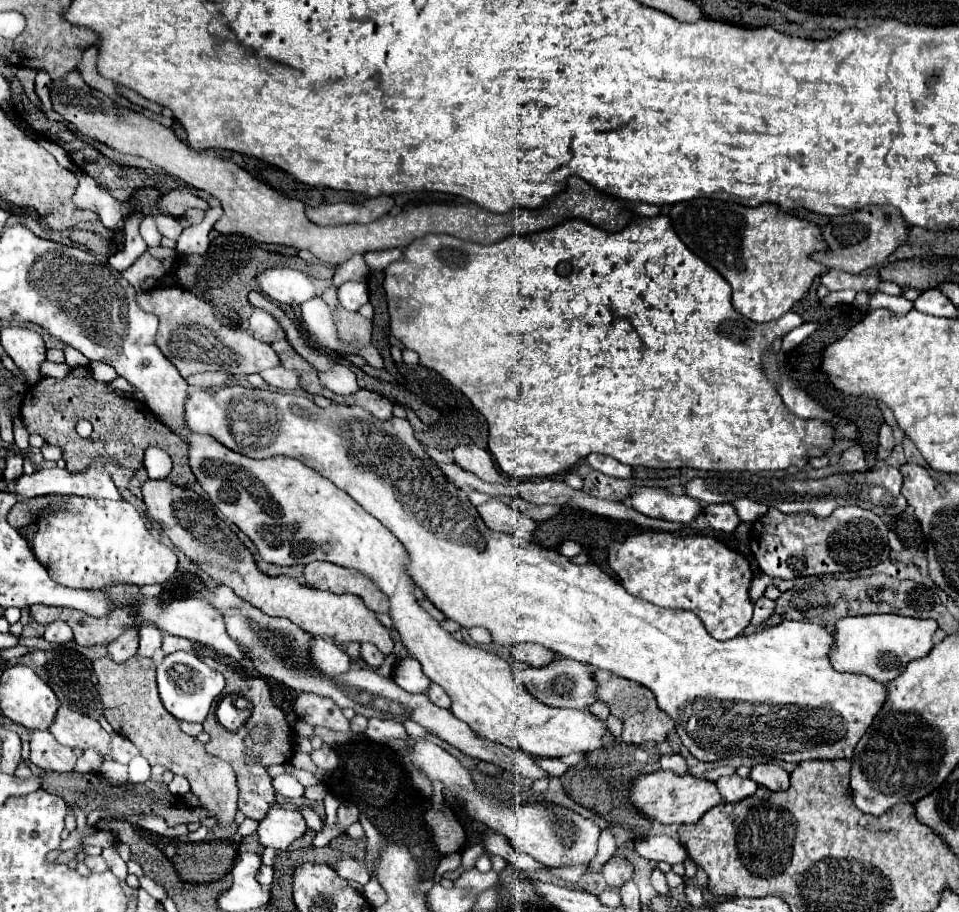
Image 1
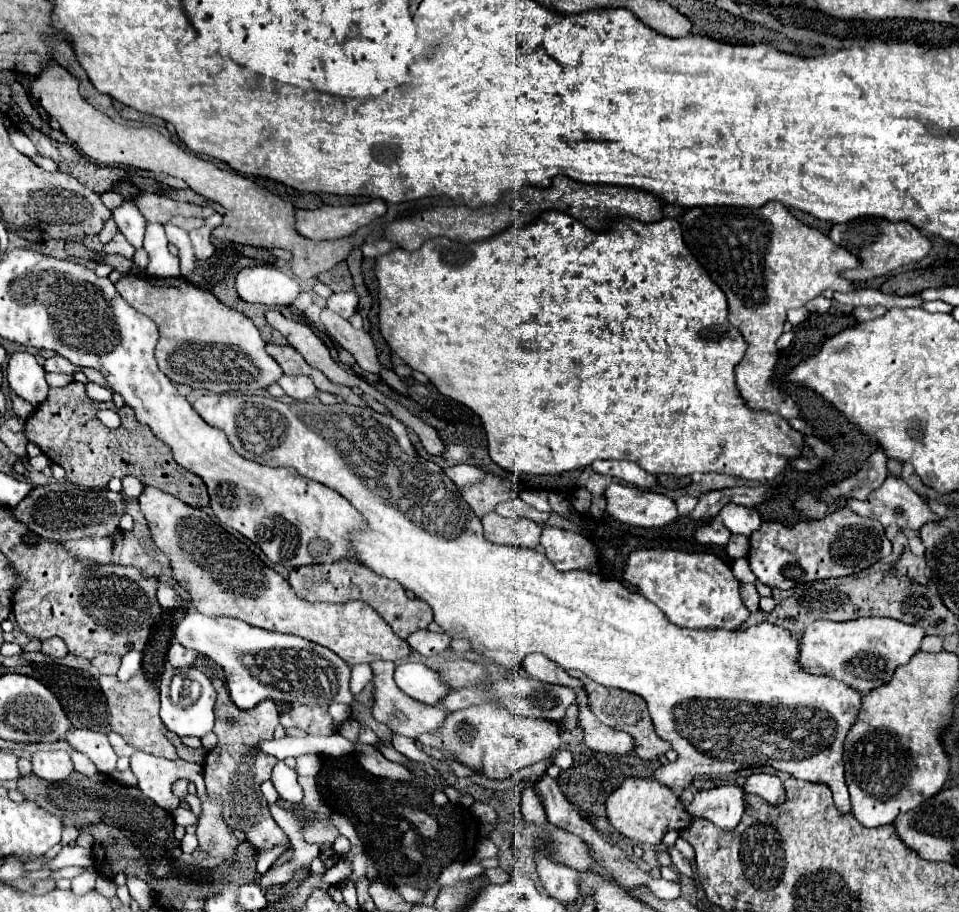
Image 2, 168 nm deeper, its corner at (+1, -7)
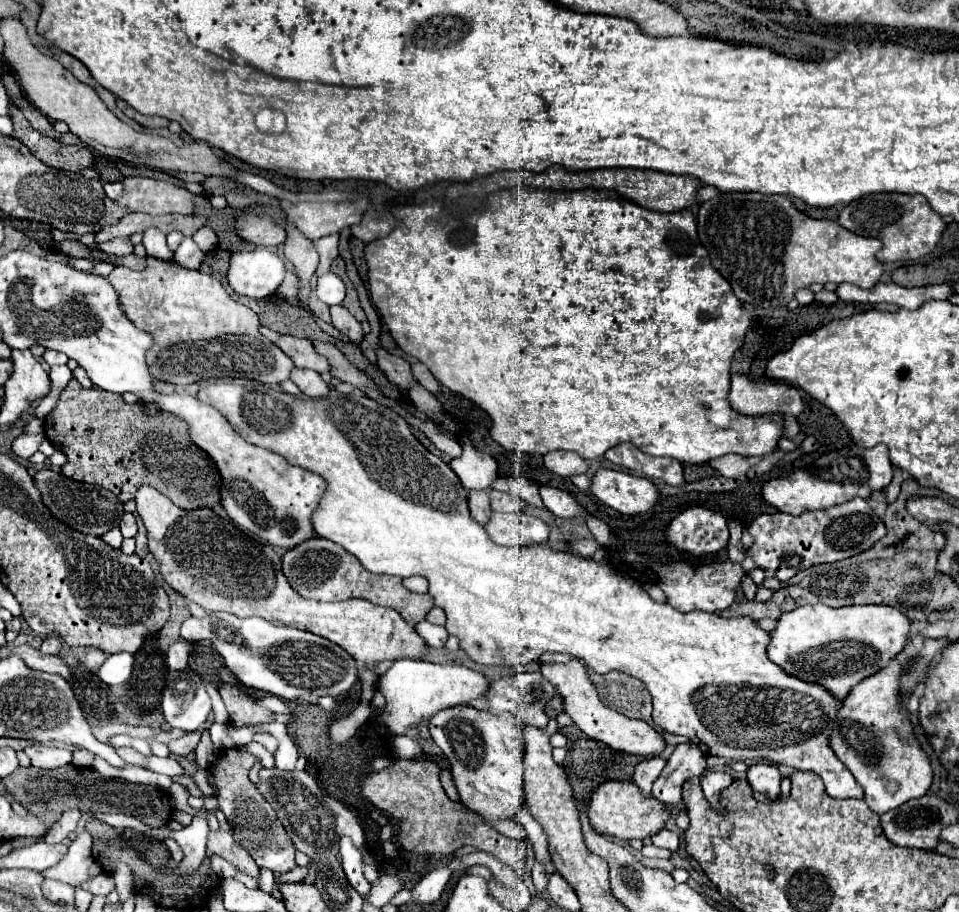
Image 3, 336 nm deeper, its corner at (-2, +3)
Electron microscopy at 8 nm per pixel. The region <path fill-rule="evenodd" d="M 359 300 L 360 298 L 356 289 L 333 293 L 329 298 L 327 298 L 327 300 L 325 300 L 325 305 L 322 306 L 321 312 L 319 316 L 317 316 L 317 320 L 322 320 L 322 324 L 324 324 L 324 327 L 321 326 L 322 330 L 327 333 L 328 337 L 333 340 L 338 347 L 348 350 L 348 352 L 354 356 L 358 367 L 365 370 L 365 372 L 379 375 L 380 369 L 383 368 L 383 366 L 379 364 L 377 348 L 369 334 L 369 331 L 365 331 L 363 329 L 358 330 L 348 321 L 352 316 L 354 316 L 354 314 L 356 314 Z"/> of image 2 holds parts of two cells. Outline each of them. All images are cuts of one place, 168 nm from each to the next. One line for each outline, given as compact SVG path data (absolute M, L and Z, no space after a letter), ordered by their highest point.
M350 289L345 292L331 294L325 300L325 305L330 310L336 312L338 316L349 320L357 312L359 300L360 298L356 289Z
M326 305L322 306L318 319L324 324L324 327L321 326L322 330L338 347L348 350L354 356L358 367L379 375L383 366L379 364L377 348L369 331L358 330Z

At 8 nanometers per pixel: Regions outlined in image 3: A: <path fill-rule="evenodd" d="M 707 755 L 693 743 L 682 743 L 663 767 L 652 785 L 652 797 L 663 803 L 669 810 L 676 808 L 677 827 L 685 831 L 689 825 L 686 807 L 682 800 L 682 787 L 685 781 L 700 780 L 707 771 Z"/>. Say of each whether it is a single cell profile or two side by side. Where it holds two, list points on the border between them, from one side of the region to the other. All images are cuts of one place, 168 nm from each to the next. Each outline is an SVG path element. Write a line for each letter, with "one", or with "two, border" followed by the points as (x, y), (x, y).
A: one

